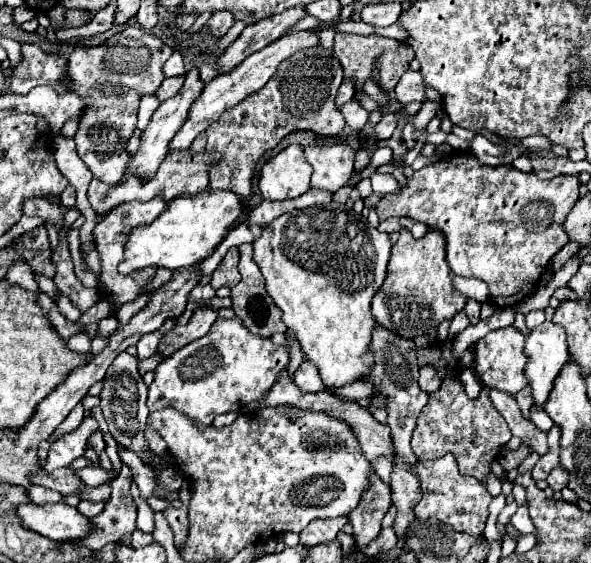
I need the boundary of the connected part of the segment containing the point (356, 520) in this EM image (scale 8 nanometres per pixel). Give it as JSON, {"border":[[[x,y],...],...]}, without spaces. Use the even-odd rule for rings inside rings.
{"border":[[[374,473],[368,475],[368,489],[364,491],[360,505],[348,515],[350,525],[354,527],[354,537],[358,547],[364,547],[380,533],[382,517],[386,515],[390,501],[390,487]]]}

